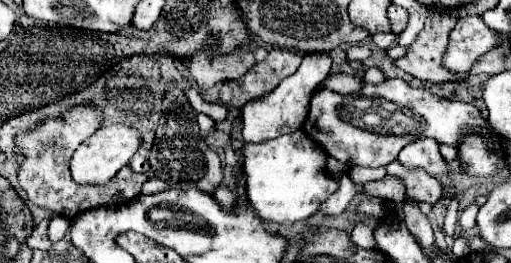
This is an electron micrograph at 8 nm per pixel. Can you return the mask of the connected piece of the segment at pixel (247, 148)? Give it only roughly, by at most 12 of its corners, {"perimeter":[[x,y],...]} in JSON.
{"perimeter":[[302,129],[240,149],[264,221],[316,213],[336,183]]}

